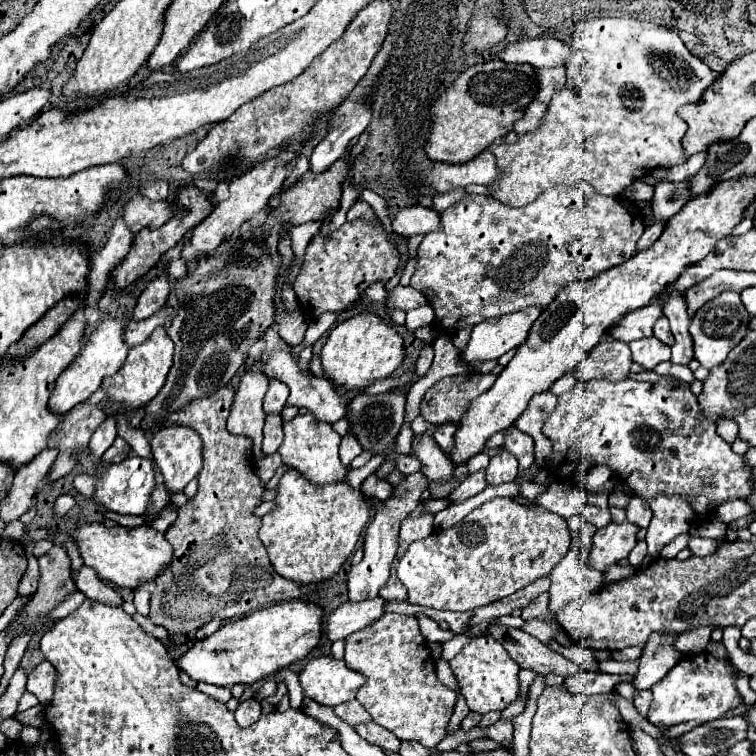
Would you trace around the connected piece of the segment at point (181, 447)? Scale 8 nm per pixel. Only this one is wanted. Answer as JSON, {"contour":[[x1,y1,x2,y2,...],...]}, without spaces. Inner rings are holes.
{"contour":[[165,426,151,438,151,454,159,466,165,488,169,494,183,492,185,486,197,478,203,458,201,458,201,438,195,430,187,426]]}

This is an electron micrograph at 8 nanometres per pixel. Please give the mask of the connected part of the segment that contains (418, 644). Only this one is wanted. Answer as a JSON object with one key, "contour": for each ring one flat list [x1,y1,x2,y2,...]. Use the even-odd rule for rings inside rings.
{"contour":[[385,614,373,626,347,636,345,662,367,676,365,686,357,692,357,700,373,716,373,722,391,730,399,740,415,740,427,748,435,748,447,734,457,694,437,680,435,660,423,644,427,640,413,616]]}

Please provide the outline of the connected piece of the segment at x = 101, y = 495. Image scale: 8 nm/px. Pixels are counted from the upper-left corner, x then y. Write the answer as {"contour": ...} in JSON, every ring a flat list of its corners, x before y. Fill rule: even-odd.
{"contour":[[131,454,127,460,119,464,111,464,97,482,95,490,95,500,99,500,107,510,117,512,117,514,147,514,151,506,151,494,155,490,155,468,153,460,141,458]]}

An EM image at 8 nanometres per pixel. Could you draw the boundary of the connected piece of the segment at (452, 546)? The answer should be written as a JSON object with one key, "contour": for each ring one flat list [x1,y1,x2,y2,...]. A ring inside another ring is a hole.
{"contour":[[495,498,475,508,459,524,447,530,435,530,429,538,413,542,397,564,397,576,409,592,409,604,463,612,511,596,513,592,547,576,551,568,567,554,569,544,569,528,565,518,559,514,553,514,535,502,531,502,527,508,513,498]]}

